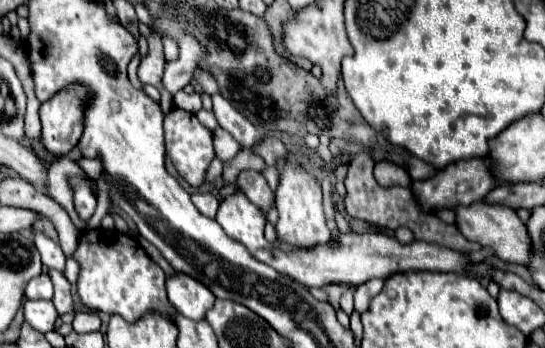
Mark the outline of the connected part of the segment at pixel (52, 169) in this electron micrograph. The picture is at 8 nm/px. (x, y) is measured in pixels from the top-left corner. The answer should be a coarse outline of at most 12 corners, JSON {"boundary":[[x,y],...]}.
{"boundary":[[67,156],[49,166],[49,196],[67,208],[73,224],[83,230],[85,222],[75,216],[69,176],[83,170]]}

